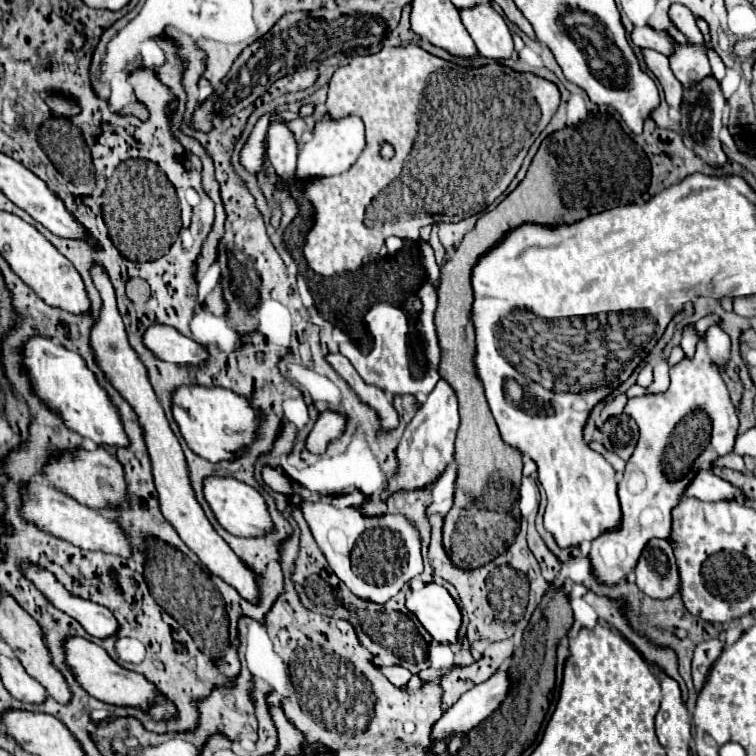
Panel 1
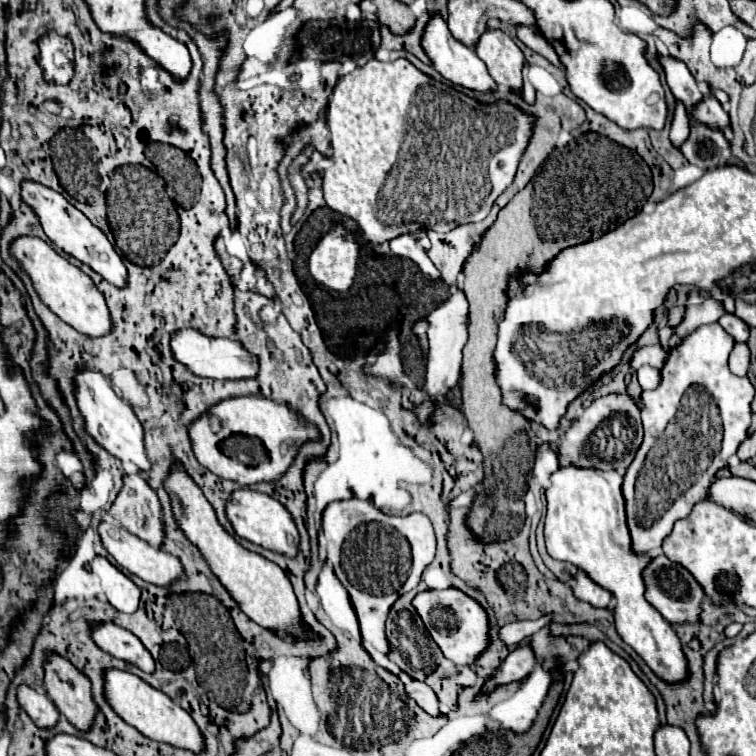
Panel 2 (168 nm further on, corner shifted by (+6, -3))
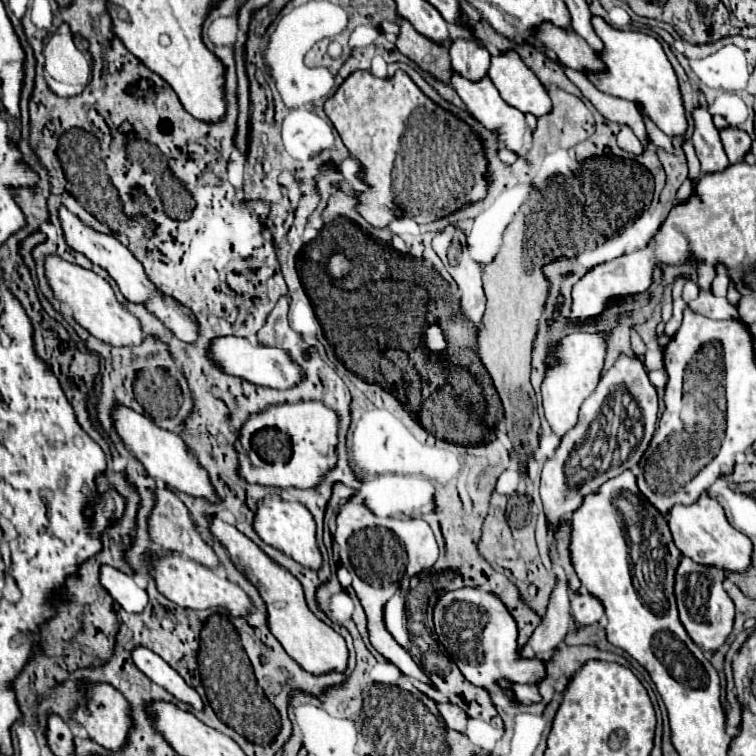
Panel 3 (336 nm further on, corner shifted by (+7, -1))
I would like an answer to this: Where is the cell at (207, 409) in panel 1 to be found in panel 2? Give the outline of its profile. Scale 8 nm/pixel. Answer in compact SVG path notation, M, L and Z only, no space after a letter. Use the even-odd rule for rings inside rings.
M260 396L224 400L212 406L210 412L198 418L188 430L198 462L216 476L234 480L242 486L280 480L296 458L300 446L320 438L320 430L300 412Z

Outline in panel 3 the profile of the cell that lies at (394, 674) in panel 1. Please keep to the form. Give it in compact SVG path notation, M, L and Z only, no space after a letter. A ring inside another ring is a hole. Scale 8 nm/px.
M437 702L437 708L447 728L465 733L468 716L461 708L451 703L441 702Z

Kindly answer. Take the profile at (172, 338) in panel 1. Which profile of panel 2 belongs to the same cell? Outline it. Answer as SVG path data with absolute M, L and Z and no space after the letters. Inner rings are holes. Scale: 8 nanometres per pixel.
M188 328L188 330L174 332L170 346L172 346L176 360L186 364L190 368L190 372L194 372L196 376L218 378L218 380L242 380L242 378L258 376L258 358L254 354L250 354L238 340L210 338L194 328Z

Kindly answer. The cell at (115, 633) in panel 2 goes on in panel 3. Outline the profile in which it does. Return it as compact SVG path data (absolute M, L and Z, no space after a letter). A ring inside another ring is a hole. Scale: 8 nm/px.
M137 646L131 650L131 658L133 658L133 664L147 676L151 678L155 684L163 686L169 694L173 694L177 700L181 702L187 702L191 704L193 708L201 710L203 708L203 702L199 698L199 694L185 684L185 680L161 658L157 656L155 652L151 652L149 648L143 648L143 646Z

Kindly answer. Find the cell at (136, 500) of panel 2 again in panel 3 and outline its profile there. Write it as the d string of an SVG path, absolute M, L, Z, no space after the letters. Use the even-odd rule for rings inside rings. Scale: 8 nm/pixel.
M157 486L155 488L155 506L149 514L149 520L147 520L147 526L149 526L149 536L151 536L151 542L161 546L163 550L171 550L171 552L179 552L181 556L187 556L207 568L217 568L217 556L215 552L201 540L201 536L195 532L193 528L193 522L189 518L189 512L185 508L185 504L165 486Z

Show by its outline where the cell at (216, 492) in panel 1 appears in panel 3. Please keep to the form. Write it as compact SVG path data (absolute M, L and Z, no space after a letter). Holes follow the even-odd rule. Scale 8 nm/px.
M265 496L255 506L253 530L259 534L259 538L265 544L287 554L295 562L299 562L307 568L313 568L313 570L321 568L321 554L319 554L319 548L315 542L315 522L313 522L313 516L309 514L309 510L301 502L281 500L279 496Z

